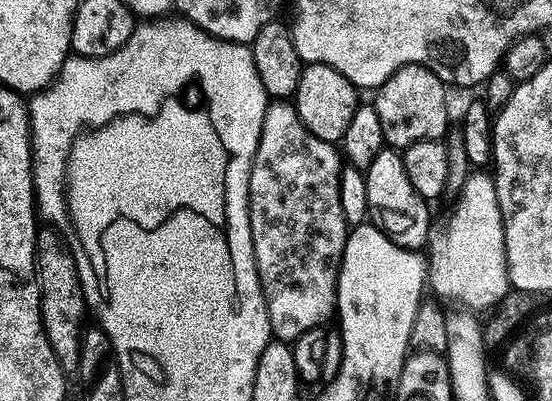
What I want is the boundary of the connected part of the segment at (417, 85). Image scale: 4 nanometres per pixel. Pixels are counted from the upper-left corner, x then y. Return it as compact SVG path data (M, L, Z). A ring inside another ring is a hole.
M407 64L375 89L374 103L378 122L382 122L385 145L403 150L414 142L441 139L445 135L443 132L447 133L450 128L446 110L446 98L450 92L444 88L447 88L445 81L439 80L424 64Z

